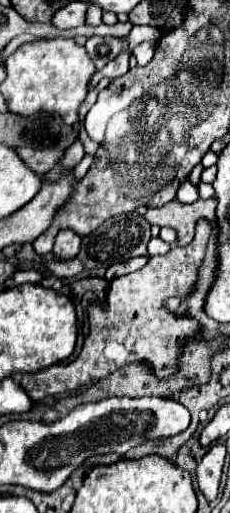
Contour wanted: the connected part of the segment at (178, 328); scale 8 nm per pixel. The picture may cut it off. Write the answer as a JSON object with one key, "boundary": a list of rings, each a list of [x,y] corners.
{"boundary":[[[198,220],[196,238],[188,246],[176,246],[164,256],[152,256],[140,270],[114,278],[108,288],[106,304],[90,308],[90,332],[84,338],[82,352],[76,360],[50,366],[36,374],[24,374],[22,386],[30,398],[42,400],[46,396],[76,392],[80,386],[94,384],[114,374],[120,366],[146,362],[158,380],[178,372],[184,344],[200,334],[200,324],[180,312],[170,312],[164,302],[178,298],[184,304],[198,282],[198,270],[212,236],[212,222]]]}

